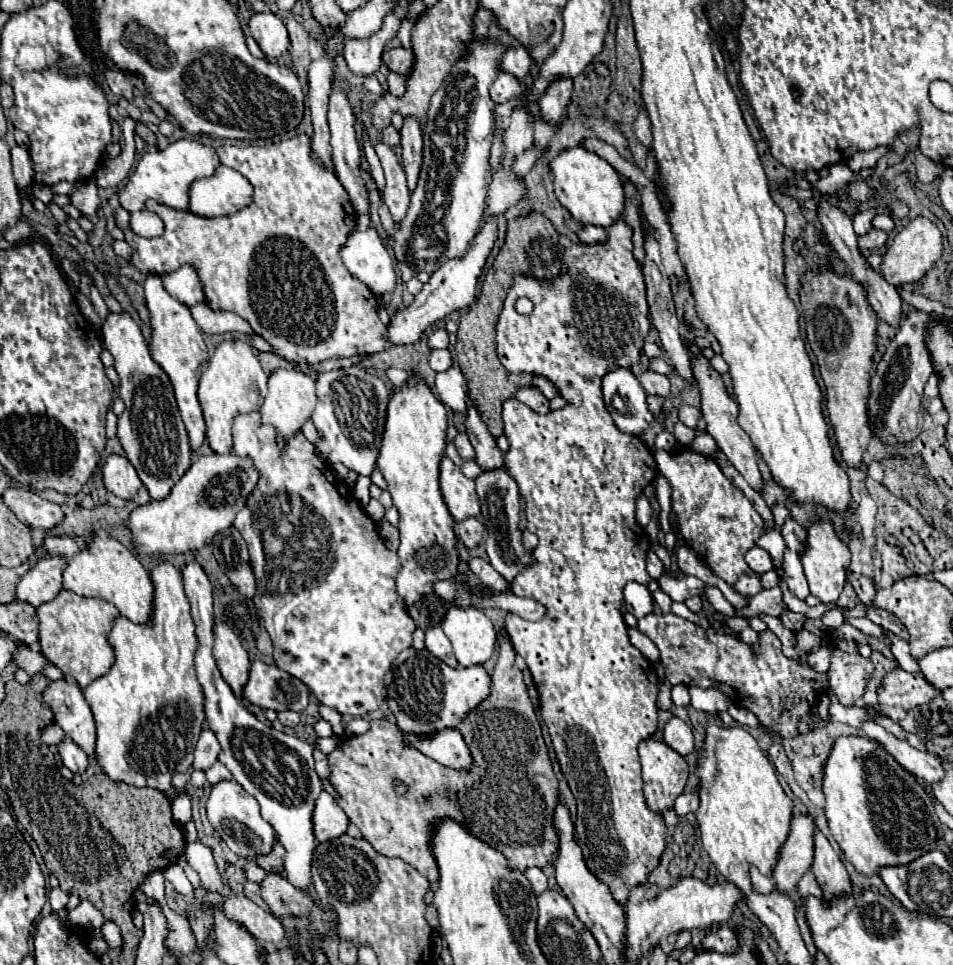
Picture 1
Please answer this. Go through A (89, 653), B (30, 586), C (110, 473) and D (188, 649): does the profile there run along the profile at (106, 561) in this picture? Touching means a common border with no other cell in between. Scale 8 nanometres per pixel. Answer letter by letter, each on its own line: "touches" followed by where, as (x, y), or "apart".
A: touches (93, 597)
B: touches (63, 568)
C: apart
D: touches (151, 605)

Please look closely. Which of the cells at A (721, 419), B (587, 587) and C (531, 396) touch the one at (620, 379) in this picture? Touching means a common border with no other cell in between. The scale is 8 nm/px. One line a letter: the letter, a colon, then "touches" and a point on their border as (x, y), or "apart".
A: apart
B: touches (607, 408)
C: apart

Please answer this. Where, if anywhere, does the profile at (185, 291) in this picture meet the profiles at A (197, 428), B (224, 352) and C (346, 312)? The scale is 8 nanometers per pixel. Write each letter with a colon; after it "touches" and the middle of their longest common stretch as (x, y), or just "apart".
A: touches (176, 299)
B: apart
C: touches (198, 274)

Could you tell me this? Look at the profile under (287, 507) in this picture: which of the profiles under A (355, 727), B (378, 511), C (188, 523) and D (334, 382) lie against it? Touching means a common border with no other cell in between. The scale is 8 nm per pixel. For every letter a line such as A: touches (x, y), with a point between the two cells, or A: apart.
A: touches (354, 716)
B: touches (369, 516)
C: touches (255, 486)
D: touches (320, 457)

